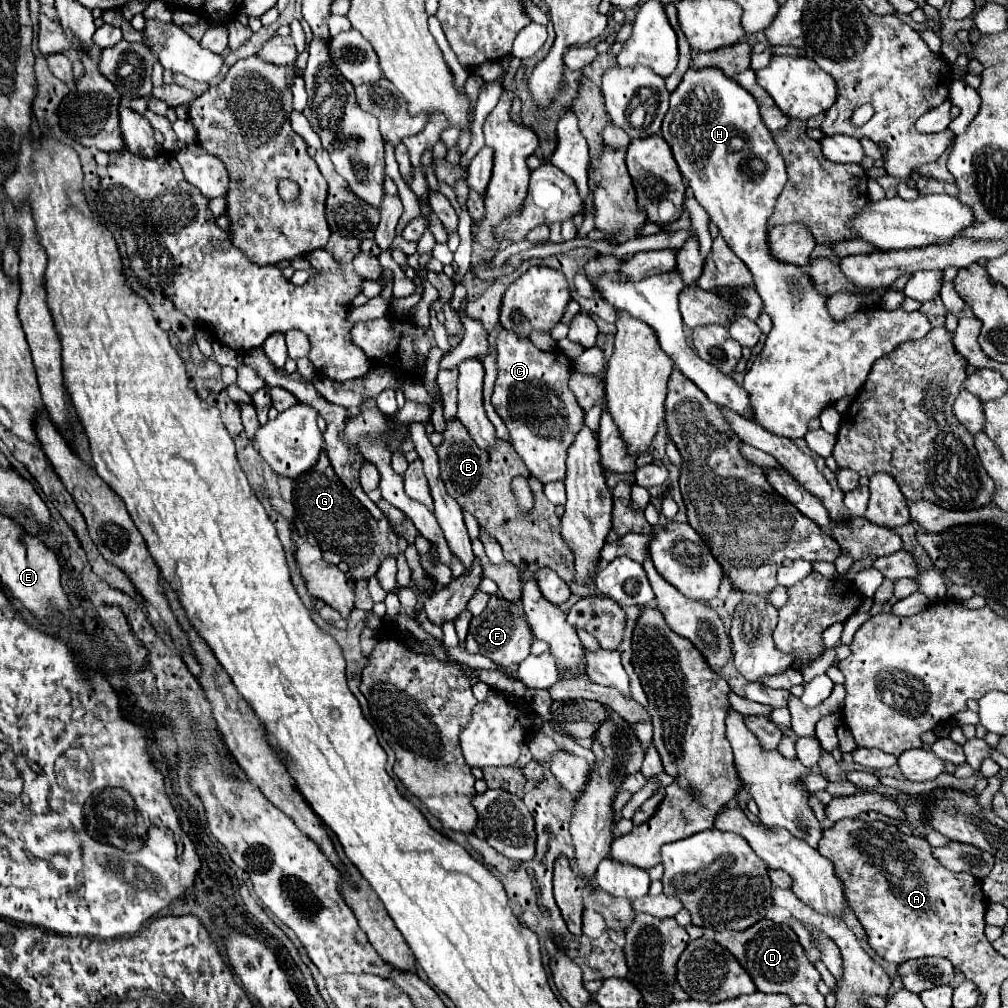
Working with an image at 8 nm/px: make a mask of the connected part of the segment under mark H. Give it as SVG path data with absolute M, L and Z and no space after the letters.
M689 68L683 82L671 94L671 106L665 114L661 136L671 146L677 166L689 188L693 190L695 200L709 212L711 222L719 226L719 232L727 240L731 250L753 272L765 312L773 320L773 328L765 340L765 346L747 372L747 384L743 380L743 388L749 394L749 406L753 410L751 418L773 434L787 438L805 436L807 422L811 418L817 418L823 408L833 406L843 396L855 396L859 392L875 360L889 354L901 342L923 338L931 330L931 324L919 310L907 314L901 308L895 312L883 312L881 308L863 308L845 322L835 322L827 314L827 300L823 300L823 296L815 292L811 278L805 276L803 268L781 266L771 258L771 254L767 252L767 218L771 216L775 200L787 182L787 172L773 136L761 120L755 98L735 80L723 76L723 72L719 72L717 68L707 68L703 72Z

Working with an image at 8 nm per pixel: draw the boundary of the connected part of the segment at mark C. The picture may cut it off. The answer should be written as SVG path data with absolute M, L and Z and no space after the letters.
M501 330L497 336L497 380L491 396L495 412L509 428L511 446L541 484L563 480L567 448L583 424L583 410L567 392L571 360L561 352L543 352L529 338Z

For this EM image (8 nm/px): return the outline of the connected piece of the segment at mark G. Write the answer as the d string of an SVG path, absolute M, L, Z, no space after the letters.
M321 454L319 464L311 472L293 480L293 508L295 508L295 526L301 532L307 532L315 538L323 552L335 552L349 566L351 580L367 580L377 572L381 558L387 554L397 556L407 548L407 540L399 536L387 520L375 520L365 506L341 484L335 476L329 460Z

